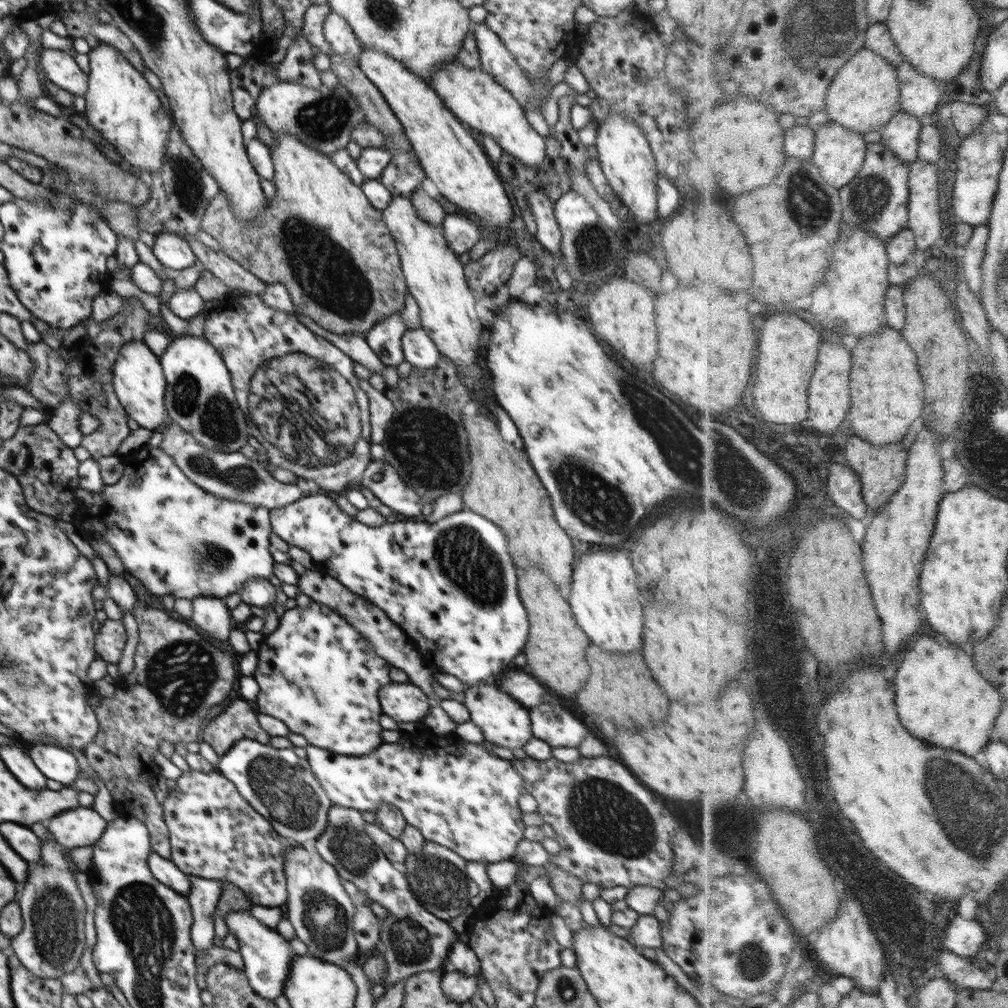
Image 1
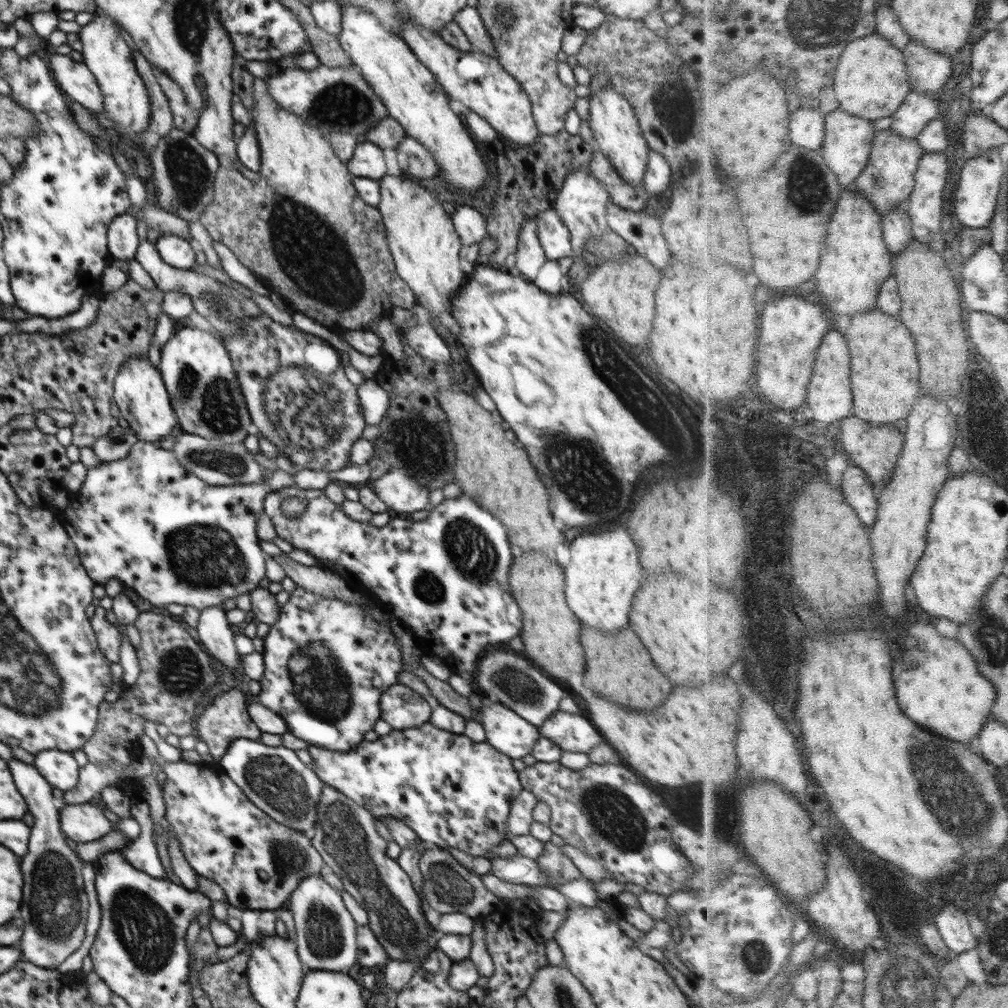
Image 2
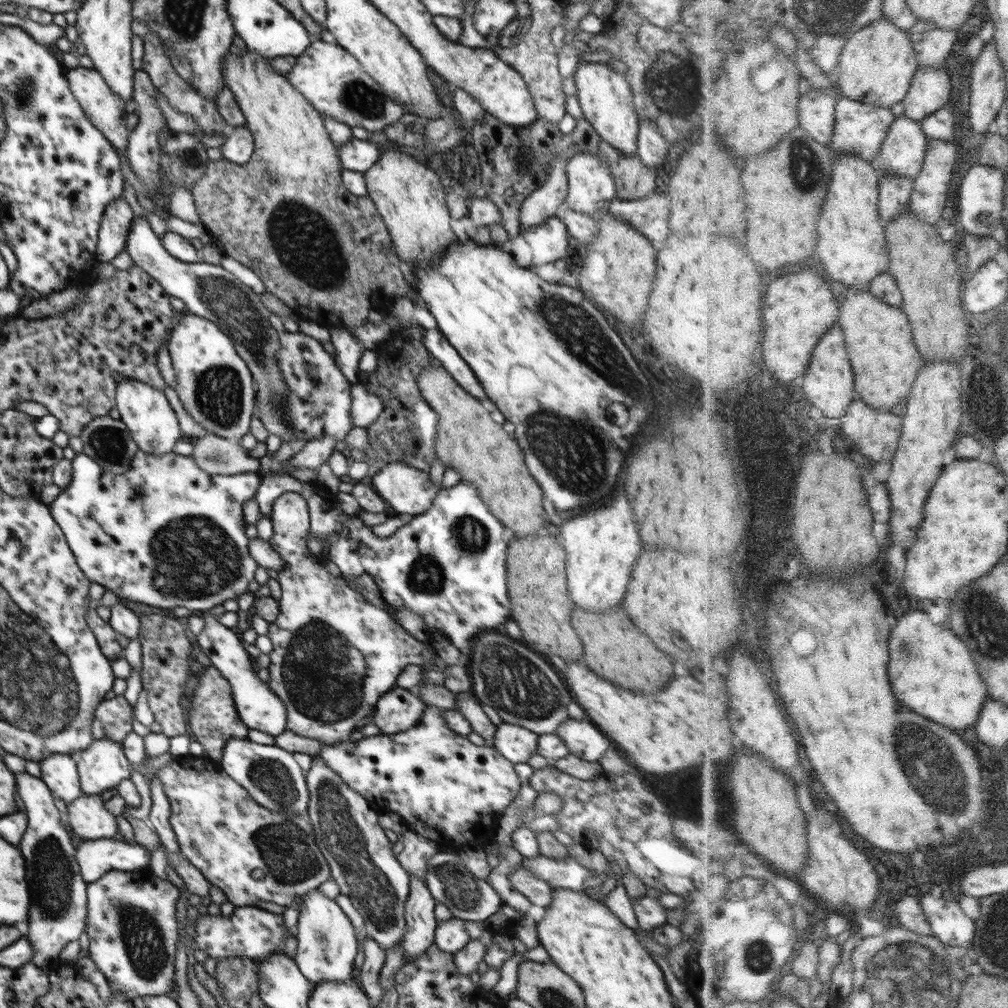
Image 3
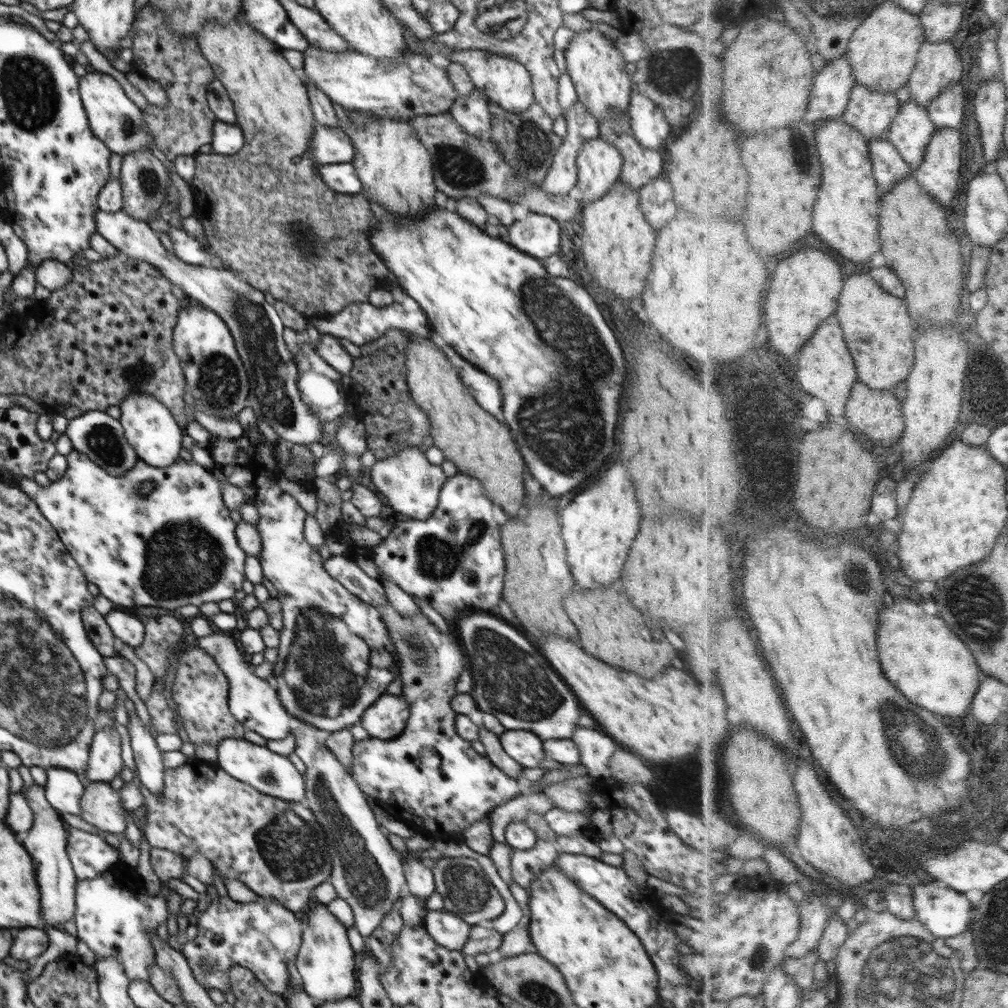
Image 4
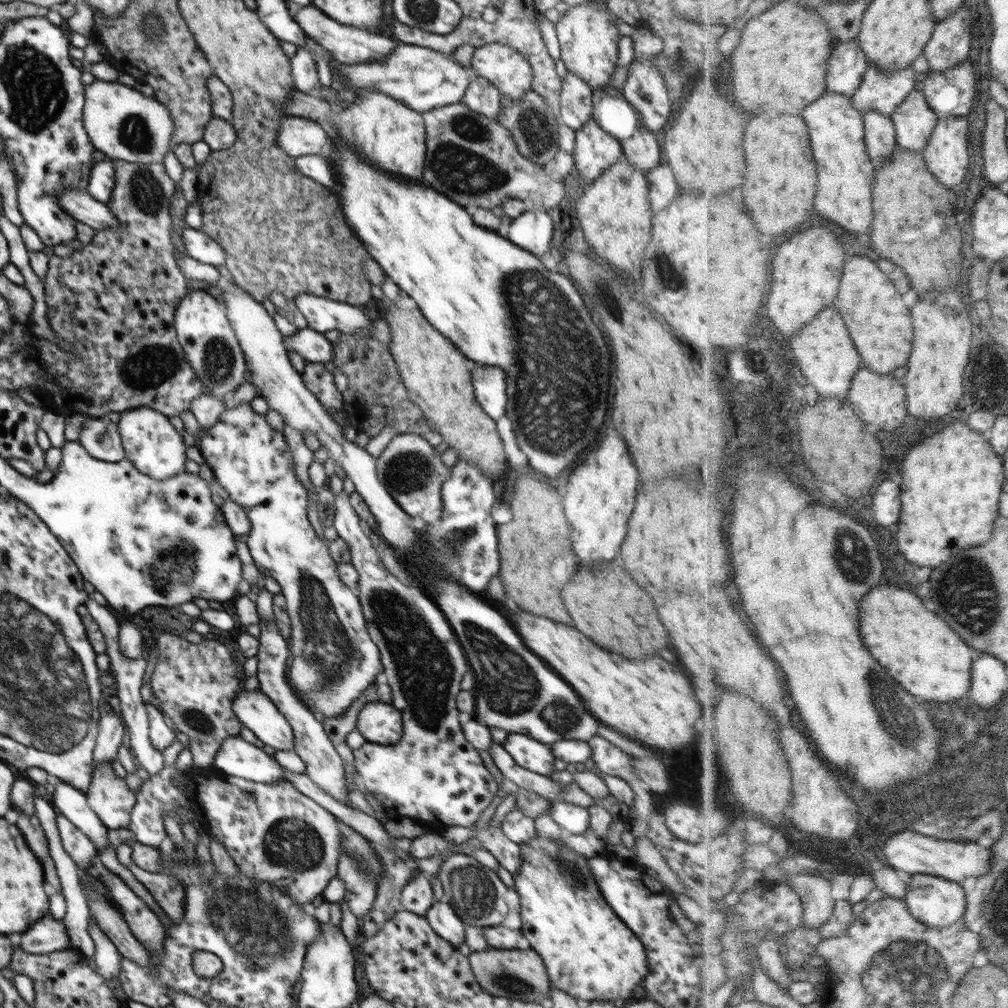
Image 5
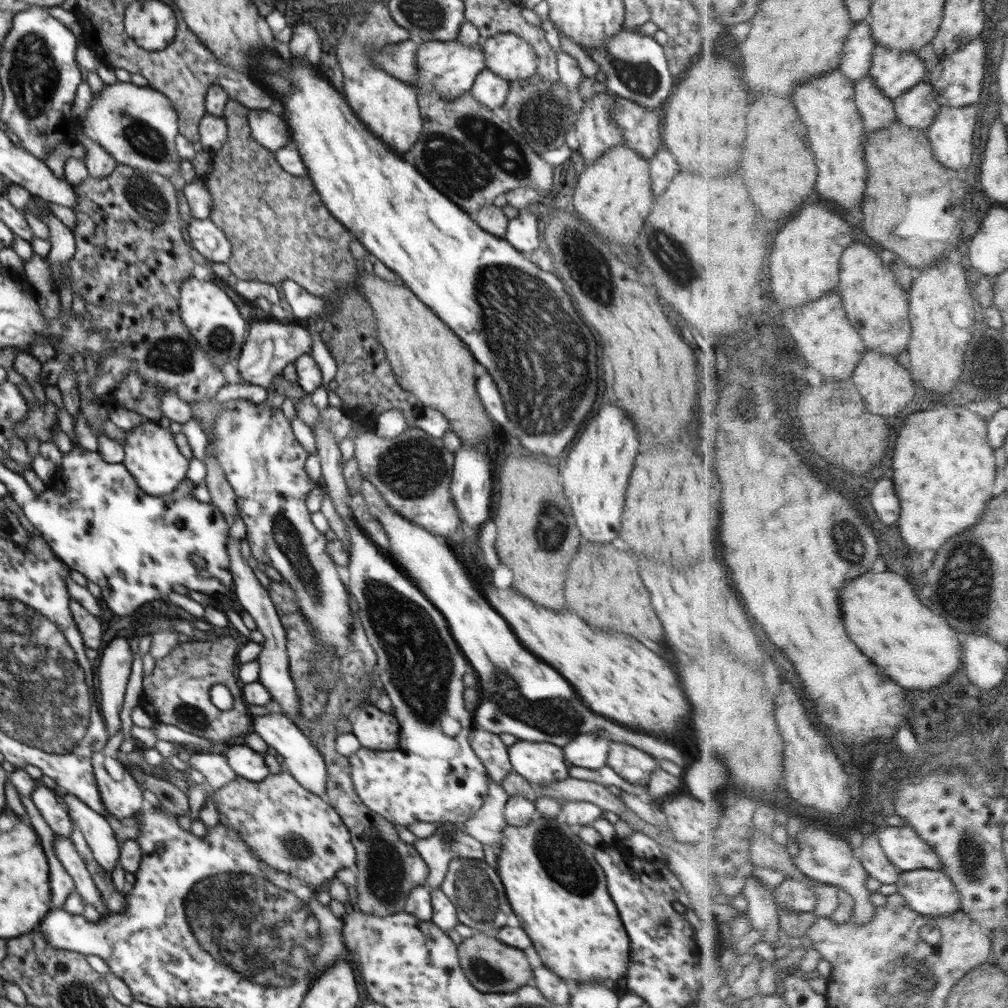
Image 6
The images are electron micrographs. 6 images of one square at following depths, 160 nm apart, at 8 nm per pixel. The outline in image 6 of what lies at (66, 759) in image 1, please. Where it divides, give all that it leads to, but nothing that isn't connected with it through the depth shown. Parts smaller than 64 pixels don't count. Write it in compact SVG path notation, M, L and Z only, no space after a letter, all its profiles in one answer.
M60 793L60 797L71 821L82 831L96 862L112 873L119 862L122 843L115 837L106 817L92 810L73 794Z

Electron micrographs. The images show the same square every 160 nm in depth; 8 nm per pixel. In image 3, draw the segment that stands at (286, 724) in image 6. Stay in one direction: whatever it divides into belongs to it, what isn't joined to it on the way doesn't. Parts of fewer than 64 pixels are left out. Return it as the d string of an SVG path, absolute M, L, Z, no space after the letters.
M208 612L202 613L202 616L204 616L204 629L197 635L197 640L202 652L210 658L212 665L229 682L240 720L248 728L266 732L274 737L282 734L287 729L286 708L278 696L274 696L274 691L270 689L270 686L257 676L254 659L249 652L246 652L243 642L230 628L222 626L216 616Z

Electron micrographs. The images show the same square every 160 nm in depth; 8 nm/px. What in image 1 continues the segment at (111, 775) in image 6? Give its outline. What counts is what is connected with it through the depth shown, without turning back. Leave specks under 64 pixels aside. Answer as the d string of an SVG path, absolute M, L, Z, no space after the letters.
M92 807L73 808L52 817L45 824L53 839L67 851L93 845L107 828L107 822Z

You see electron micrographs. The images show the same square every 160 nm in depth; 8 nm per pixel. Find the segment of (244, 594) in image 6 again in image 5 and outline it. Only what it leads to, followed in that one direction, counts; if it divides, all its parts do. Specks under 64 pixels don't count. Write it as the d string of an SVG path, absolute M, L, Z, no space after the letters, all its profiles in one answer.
M260 618L258 626L261 627L261 633L257 638L259 647L255 657L259 660L257 676L260 691L270 697L276 708L290 723L295 738L293 750L303 760L306 766L305 773L310 780L322 788L326 794L330 794L336 802L350 807L349 784L345 777L345 764L342 757L335 749L334 743L328 738L322 722L312 715L309 707L297 697L297 693L290 685L287 674L287 663L290 659L288 640L278 632L276 620L265 621Z

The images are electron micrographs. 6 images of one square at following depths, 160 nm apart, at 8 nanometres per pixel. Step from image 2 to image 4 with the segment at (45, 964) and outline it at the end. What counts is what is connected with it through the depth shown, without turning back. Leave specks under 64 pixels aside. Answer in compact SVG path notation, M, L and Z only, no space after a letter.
M36 782L26 788L24 798L30 804L35 816L34 824L30 828L30 832L26 834L26 838L22 840L22 844L26 844L24 848L30 852L34 862L34 870L36 870L36 880L40 886L40 906L42 906L42 920L56 928L61 924L72 920L76 912L76 891L77 882L79 881L74 872L71 860L66 852L67 847L67 829L66 824L62 821L60 813L51 806L45 797L45 787L38 785Z

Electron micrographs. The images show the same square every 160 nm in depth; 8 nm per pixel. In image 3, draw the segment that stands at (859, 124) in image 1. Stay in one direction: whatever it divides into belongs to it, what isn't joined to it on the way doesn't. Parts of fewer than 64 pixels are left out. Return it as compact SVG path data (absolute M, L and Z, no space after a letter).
M883 16L849 39L841 56L842 72L838 86L848 98L878 107L894 108L910 95L921 68L918 55L911 33Z

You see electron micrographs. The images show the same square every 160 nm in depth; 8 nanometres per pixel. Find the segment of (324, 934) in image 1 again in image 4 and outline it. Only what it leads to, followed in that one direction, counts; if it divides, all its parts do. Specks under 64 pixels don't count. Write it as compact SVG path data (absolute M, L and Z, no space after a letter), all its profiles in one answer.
M318 904L307 908L307 917L302 920L302 942L294 958L297 971L302 977L302 988L311 996L313 1003L340 1000L354 996L356 980L354 979L355 952L348 941L347 926L336 918L330 909Z

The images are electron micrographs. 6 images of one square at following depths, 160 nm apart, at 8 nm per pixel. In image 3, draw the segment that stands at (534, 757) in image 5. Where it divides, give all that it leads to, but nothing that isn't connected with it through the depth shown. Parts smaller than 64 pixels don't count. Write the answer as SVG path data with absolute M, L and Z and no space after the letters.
M502 721L496 727L493 746L511 763L528 762L537 752L539 735L517 724Z

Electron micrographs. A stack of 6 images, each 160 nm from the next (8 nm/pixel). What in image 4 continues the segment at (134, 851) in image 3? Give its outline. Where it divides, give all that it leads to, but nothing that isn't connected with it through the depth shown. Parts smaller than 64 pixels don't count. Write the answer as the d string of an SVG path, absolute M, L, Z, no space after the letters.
M66 826L66 829L66 852L78 880L93 879L106 870L121 867L121 852L104 838L70 826Z

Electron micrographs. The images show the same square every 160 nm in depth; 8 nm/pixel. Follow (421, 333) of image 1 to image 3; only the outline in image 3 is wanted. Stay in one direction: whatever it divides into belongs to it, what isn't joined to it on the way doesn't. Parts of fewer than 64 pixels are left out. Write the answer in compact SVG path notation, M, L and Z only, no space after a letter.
M439 328L426 329L421 341L433 360L441 364L450 373L450 376L466 389L466 392L480 400L488 399L477 376L472 372L468 363L457 354L454 346L448 342Z

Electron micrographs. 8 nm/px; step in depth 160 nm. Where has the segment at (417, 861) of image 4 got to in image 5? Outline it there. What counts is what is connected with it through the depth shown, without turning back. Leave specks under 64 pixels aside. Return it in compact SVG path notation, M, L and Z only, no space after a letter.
M416 871L403 888L401 894L403 910L424 917L435 901L431 880L426 878L422 871Z

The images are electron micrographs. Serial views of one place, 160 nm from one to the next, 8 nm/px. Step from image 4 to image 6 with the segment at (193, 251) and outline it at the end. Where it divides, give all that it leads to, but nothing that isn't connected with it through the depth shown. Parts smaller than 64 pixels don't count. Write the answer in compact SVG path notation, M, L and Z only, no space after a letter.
M192 218L186 228L188 242L204 258L211 262L227 263L231 255L231 242L226 235L209 218L198 220Z

